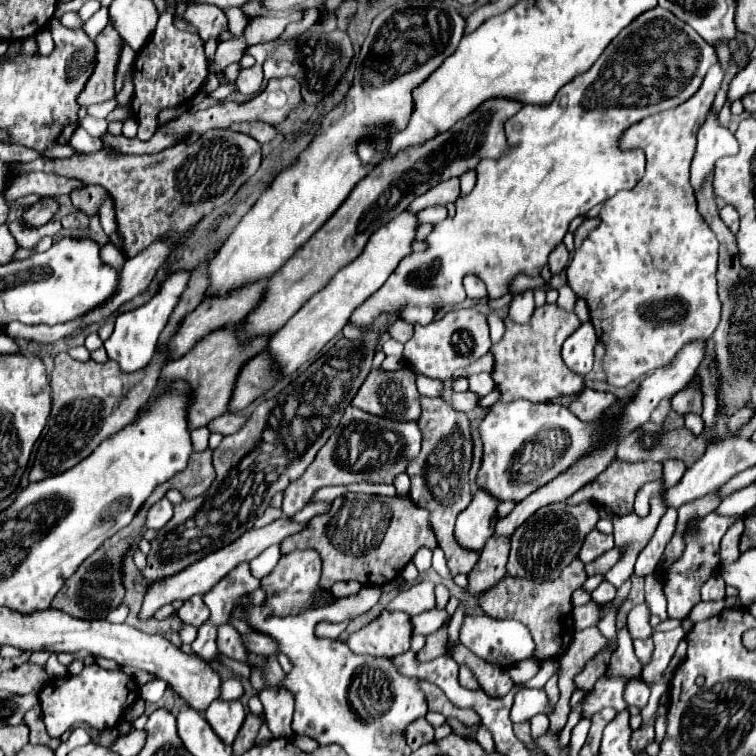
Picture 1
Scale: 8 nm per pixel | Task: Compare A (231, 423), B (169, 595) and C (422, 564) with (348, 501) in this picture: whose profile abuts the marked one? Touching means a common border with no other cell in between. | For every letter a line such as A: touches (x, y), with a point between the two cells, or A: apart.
A: apart
B: touches (294, 534)
C: touches (418, 549)

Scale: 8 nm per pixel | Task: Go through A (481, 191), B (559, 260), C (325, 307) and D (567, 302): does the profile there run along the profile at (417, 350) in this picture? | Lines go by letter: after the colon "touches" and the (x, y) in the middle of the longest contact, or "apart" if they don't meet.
A: touches (427, 324)
B: apart
C: apart
D: apart

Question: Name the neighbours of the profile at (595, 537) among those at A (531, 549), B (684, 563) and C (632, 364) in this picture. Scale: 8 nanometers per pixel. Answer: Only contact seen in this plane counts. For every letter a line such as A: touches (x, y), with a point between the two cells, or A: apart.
A: touches (584, 541)
B: apart
C: apart

